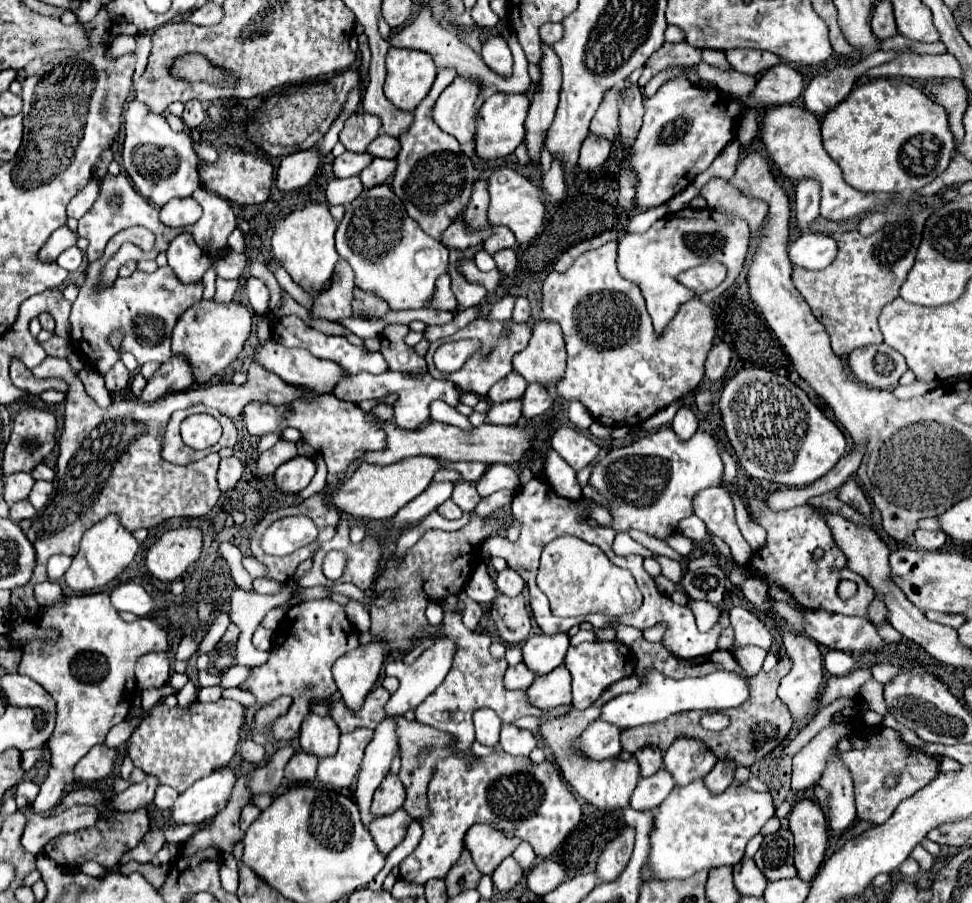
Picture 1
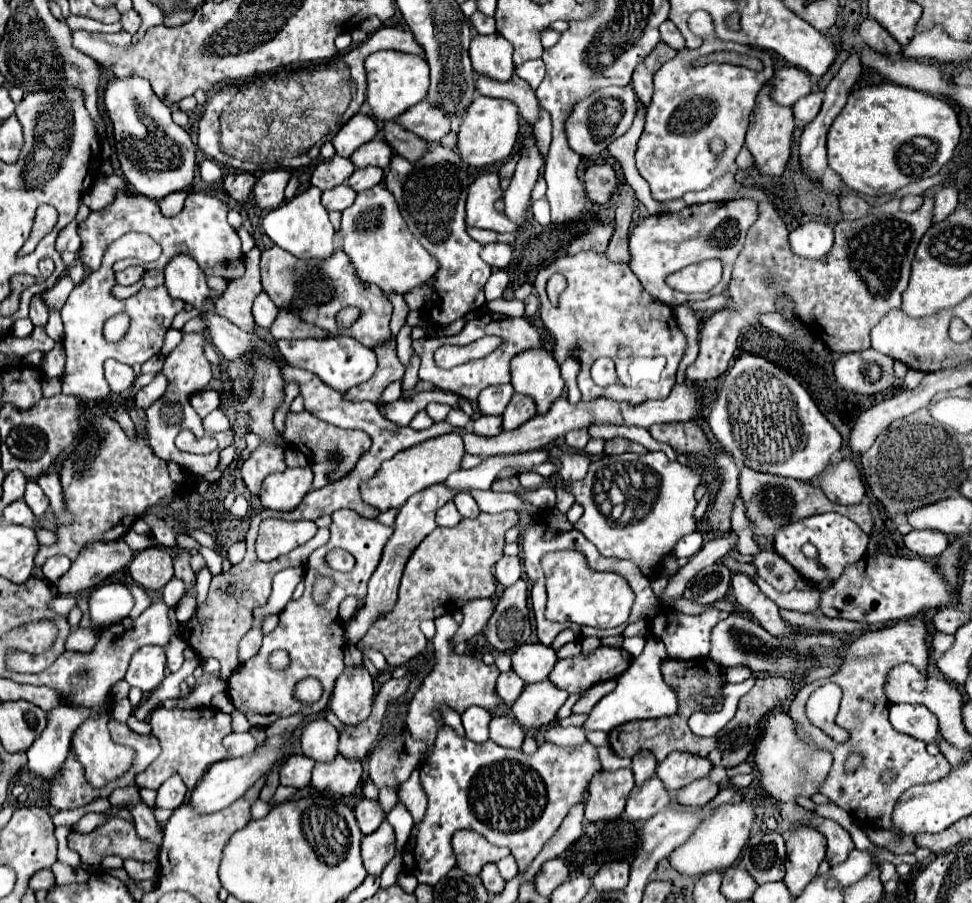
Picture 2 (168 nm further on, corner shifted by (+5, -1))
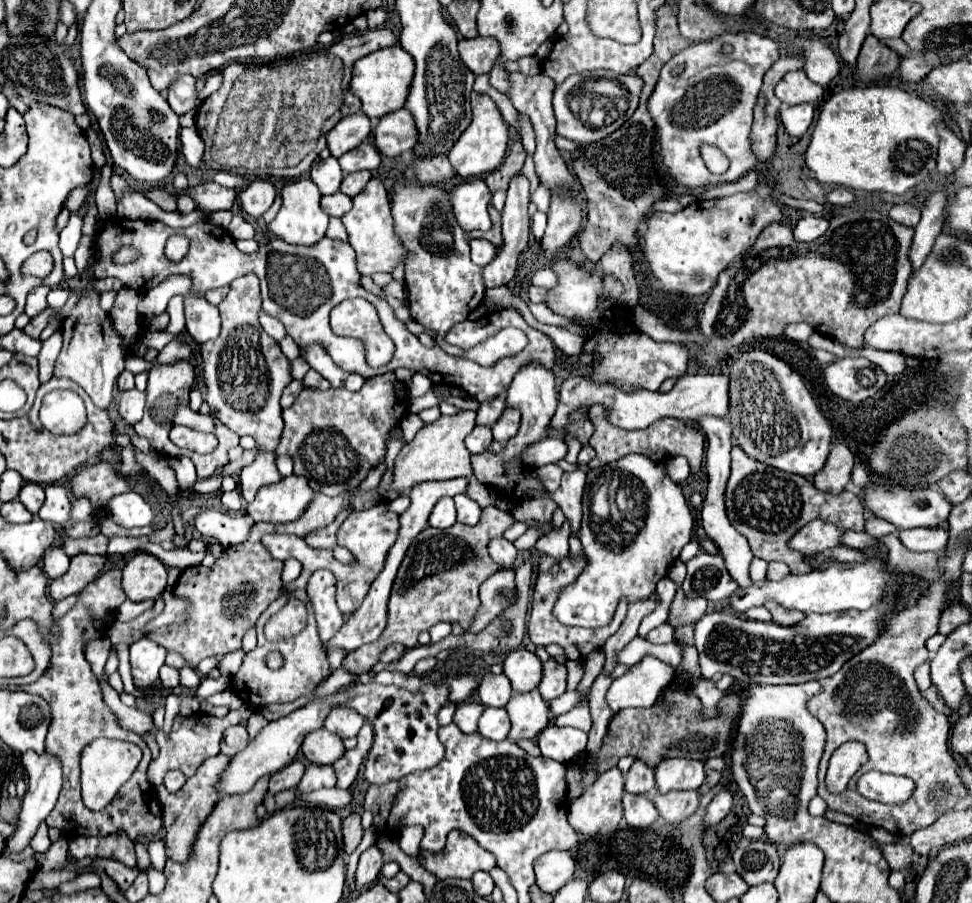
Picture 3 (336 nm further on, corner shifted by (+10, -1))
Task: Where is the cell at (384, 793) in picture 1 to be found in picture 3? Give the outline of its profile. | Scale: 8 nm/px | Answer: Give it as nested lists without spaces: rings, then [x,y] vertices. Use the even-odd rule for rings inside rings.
[[[352,812],[342,820],[342,834],[344,834],[344,844],[346,844],[346,854],[354,852],[362,840],[362,834],[364,834],[362,820],[360,820],[358,812]]]

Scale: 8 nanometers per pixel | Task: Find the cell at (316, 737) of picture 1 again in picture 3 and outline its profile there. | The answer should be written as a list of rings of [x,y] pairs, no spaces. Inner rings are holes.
[[[318,728],[304,738],[302,752],[314,764],[334,764],[344,754],[344,744],[336,734]]]

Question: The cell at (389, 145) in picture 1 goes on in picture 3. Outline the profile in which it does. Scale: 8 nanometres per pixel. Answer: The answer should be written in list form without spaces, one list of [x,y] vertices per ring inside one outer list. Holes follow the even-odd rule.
[[[362,142],[358,148],[346,152],[340,160],[340,166],[344,170],[344,174],[352,174],[358,170],[376,170],[382,162],[382,154],[378,152],[378,148],[370,142]]]

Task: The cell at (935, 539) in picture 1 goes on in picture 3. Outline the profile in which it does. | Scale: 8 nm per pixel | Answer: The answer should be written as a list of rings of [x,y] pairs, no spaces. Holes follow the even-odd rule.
[[[912,528],[902,530],[900,540],[912,552],[940,552],[946,548],[948,532],[944,528]]]

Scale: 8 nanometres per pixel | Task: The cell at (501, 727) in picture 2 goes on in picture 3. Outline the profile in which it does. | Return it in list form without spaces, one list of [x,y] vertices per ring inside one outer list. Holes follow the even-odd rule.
[[[484,708],[480,720],[478,720],[478,732],[488,738],[502,742],[508,738],[510,732],[510,720],[504,708]]]

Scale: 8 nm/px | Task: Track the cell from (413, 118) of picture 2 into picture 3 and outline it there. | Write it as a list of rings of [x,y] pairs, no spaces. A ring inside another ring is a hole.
[[[406,108],[382,116],[376,126],[374,138],[376,148],[388,158],[412,150],[418,142],[418,128],[414,126],[414,116]]]

